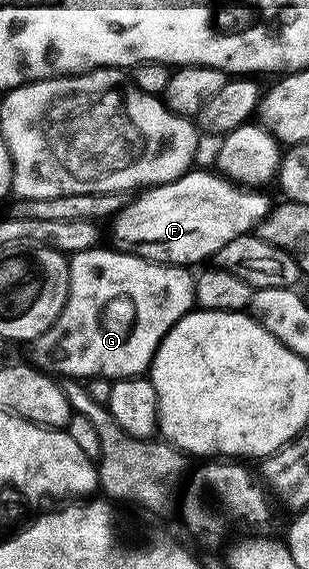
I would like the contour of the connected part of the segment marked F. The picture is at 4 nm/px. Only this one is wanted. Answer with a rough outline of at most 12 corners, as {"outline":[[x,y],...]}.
{"outline":[[191,169],[117,214],[117,249],[194,268],[249,235],[266,192]]}

